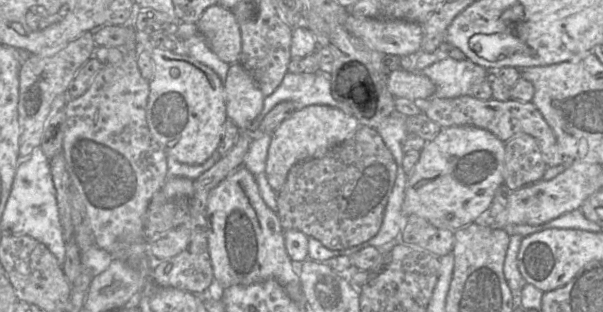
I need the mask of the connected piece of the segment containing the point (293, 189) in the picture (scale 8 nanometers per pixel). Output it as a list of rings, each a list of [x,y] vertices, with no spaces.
[[[360,126],[355,133],[342,143],[329,149],[325,155],[315,159],[308,159],[296,163],[287,175],[286,181],[279,192],[277,192],[277,214],[284,230],[294,229],[298,230],[308,237],[313,237],[320,241],[322,245],[330,250],[346,250],[367,242],[373,238],[380,230],[382,225],[384,212],[391,195],[392,189],[397,176],[397,163],[385,145],[382,137],[375,128],[369,126]]]

